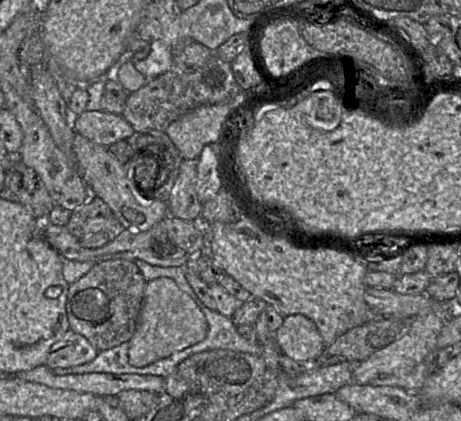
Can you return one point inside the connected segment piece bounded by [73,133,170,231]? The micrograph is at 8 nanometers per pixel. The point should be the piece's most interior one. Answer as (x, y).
(106, 177)

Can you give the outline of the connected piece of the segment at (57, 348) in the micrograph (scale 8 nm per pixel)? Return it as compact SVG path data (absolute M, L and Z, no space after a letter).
M69 330L51 347L45 366L49 369L79 366L93 361L98 353L87 338Z

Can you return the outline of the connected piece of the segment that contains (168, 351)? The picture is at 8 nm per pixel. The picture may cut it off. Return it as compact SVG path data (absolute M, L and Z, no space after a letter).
M168 277L147 282L136 329L129 341L128 361L134 367L145 367L205 339L208 323L195 301Z

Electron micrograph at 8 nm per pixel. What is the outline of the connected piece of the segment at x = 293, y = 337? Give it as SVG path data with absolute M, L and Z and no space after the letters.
M301 314L285 316L274 340L282 354L303 364L313 364L326 347L315 323Z

